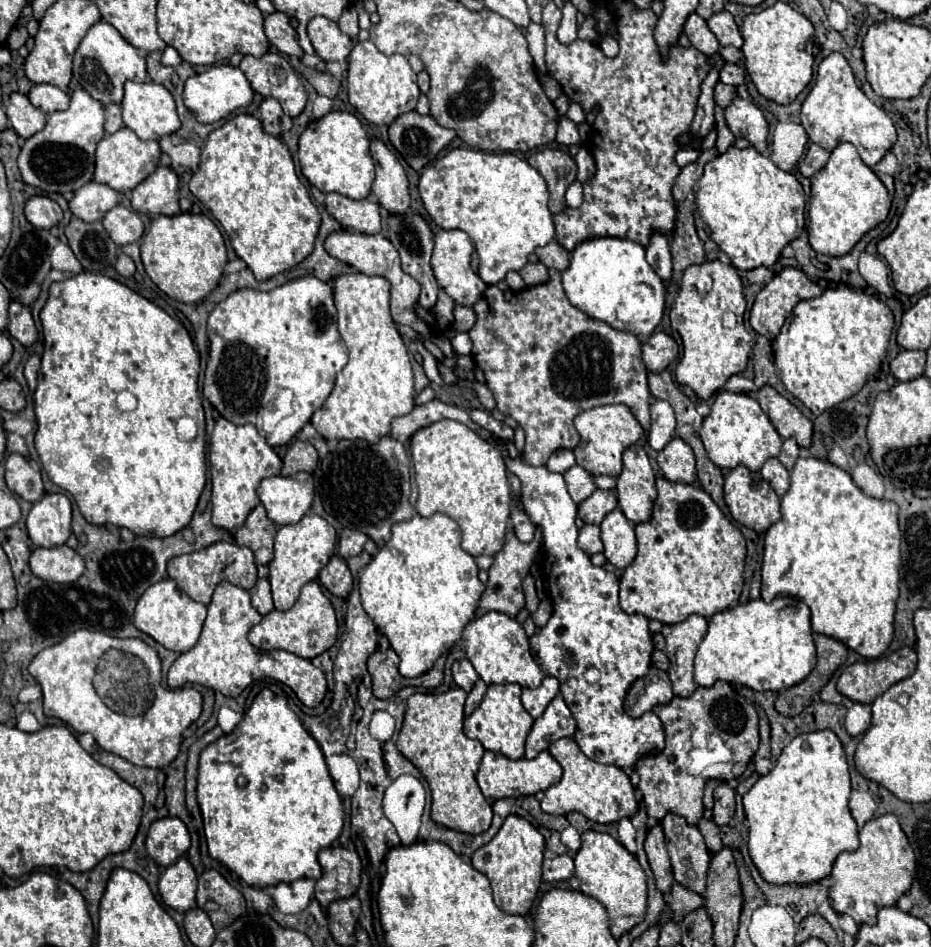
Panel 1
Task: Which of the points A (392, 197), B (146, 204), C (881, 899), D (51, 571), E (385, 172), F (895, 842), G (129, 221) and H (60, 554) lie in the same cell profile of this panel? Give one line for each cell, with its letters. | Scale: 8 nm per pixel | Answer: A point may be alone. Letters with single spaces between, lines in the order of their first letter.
A E
B
C F
D H
G

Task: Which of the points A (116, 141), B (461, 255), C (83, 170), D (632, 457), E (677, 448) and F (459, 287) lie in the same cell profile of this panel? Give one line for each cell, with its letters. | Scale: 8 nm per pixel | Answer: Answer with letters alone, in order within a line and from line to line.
A
B F
C
D
E

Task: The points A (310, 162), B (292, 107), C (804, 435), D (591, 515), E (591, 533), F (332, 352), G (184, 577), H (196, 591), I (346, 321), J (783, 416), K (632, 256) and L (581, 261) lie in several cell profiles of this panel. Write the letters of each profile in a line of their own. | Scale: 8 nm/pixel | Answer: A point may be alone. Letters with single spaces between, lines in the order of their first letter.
A
B
C J
D
E
F
G H
I
K L

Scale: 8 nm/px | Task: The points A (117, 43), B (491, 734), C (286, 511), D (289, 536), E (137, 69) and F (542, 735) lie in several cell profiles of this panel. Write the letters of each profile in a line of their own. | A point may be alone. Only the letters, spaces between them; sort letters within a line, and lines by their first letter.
A E
B
C
D
F

